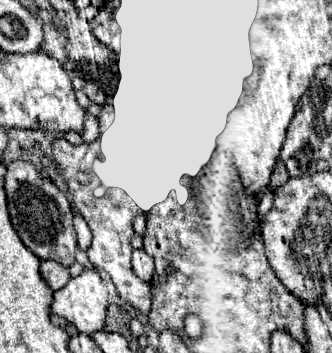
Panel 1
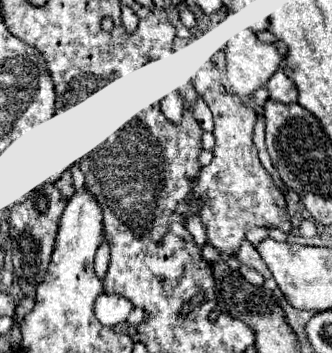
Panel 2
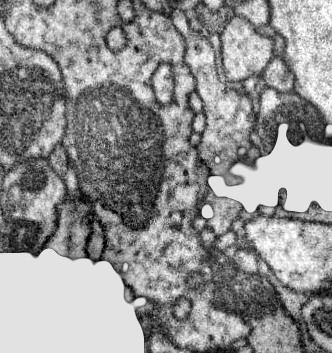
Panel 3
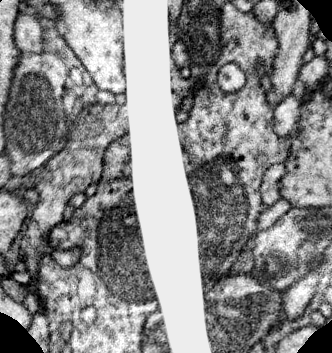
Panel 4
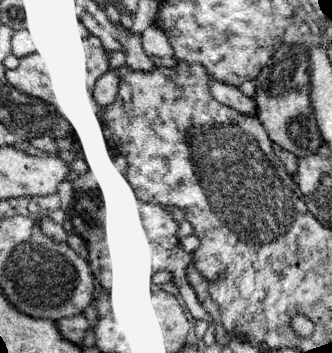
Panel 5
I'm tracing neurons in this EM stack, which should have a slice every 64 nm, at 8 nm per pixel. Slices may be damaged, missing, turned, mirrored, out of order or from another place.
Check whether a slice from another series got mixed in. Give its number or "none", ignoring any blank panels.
none

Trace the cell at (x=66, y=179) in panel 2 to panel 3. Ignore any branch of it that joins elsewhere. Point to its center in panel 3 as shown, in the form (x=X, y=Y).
(x=58, y=160)

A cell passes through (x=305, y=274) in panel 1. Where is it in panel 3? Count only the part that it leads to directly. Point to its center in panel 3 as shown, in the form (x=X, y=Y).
(x=29, y=122)

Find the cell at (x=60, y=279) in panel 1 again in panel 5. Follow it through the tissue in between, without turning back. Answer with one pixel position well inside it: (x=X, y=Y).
(x=72, y=328)

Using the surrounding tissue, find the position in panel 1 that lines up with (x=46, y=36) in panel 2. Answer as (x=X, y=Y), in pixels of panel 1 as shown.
(x=274, y=306)

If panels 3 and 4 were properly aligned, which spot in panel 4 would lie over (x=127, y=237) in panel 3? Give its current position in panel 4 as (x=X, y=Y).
(x=249, y=156)

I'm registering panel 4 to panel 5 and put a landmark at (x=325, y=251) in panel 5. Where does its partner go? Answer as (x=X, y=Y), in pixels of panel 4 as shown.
(x=120, y=347)

